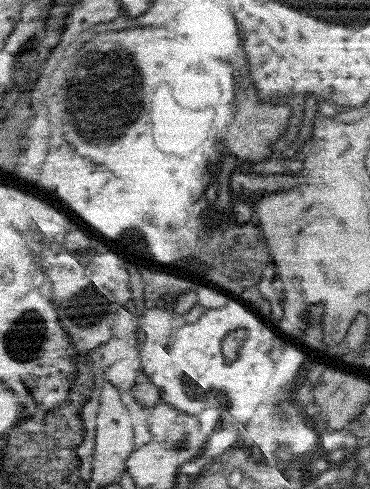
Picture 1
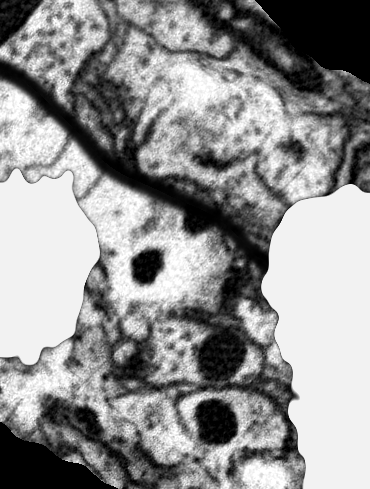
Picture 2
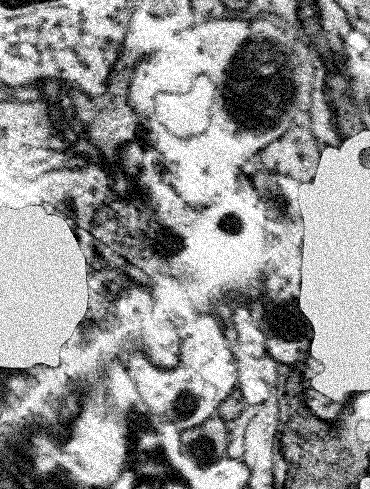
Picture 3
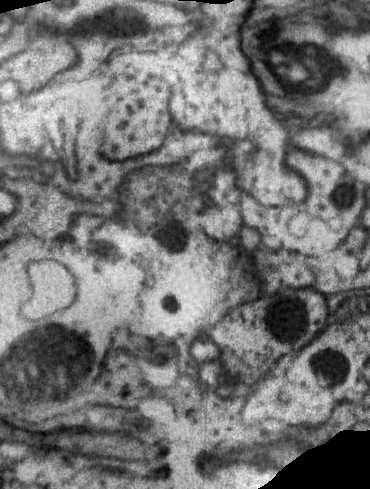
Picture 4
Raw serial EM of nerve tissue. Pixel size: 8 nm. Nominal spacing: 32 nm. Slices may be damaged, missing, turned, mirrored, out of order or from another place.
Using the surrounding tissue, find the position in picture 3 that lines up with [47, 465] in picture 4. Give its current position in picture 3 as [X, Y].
[356, 63]

